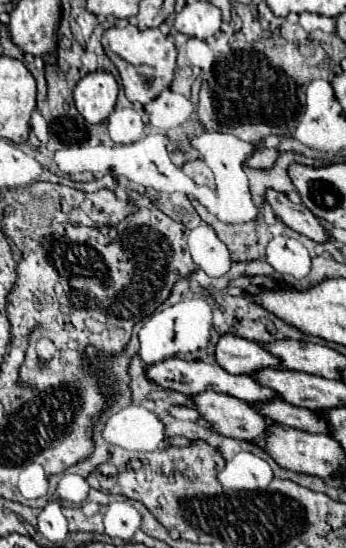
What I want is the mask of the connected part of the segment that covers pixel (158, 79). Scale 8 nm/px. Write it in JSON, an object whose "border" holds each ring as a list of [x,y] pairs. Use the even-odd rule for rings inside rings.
{"border":[[[129,23],[127,27],[111,27],[103,33],[103,48],[117,67],[125,97],[131,103],[145,105],[155,99],[161,89],[169,87],[175,73],[177,49],[169,35],[163,35],[157,27],[139,31],[137,25]]]}

